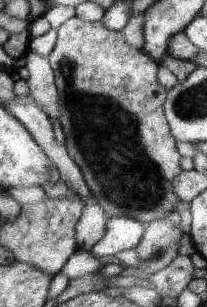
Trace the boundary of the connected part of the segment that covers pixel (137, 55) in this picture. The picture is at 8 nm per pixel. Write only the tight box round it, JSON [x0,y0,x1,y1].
[48,16,185,225]

